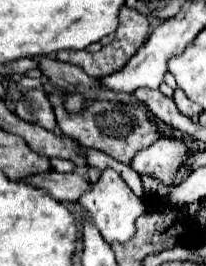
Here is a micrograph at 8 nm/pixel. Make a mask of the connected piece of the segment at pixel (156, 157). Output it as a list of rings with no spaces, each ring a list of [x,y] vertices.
[[[177,137],[159,139],[153,145],[149,145],[147,149],[141,149],[133,157],[131,169],[137,171],[139,175],[147,175],[147,177],[157,179],[163,185],[171,187],[179,167],[185,161],[187,151],[189,151],[189,145]]]

